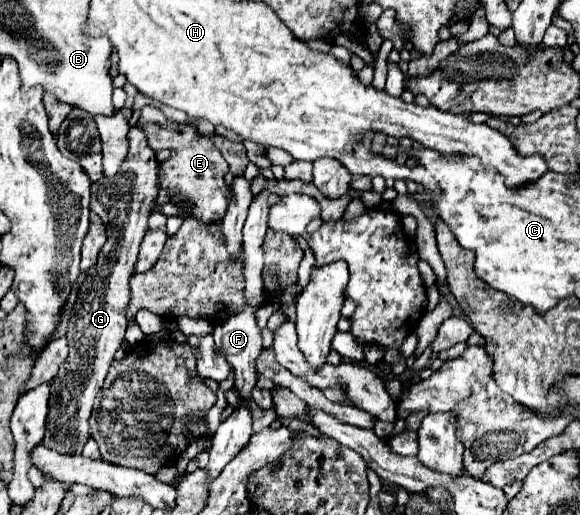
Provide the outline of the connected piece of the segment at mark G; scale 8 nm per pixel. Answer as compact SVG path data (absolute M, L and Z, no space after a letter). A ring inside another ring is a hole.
M133 126L129 130L129 154L119 166L119 172L91 186L91 210L103 220L107 242L99 252L97 264L87 270L87 276L79 288L65 334L69 354L61 364L59 374L49 384L49 414L43 444L61 454L81 454L85 442L89 440L89 416L95 394L103 386L115 352L121 348L125 338L125 310L131 294L129 280L135 274L135 260L139 254L139 244L147 232L147 218L155 206L155 196L159 196L157 172L159 164L155 160L155 152L151 152L143 132Z

